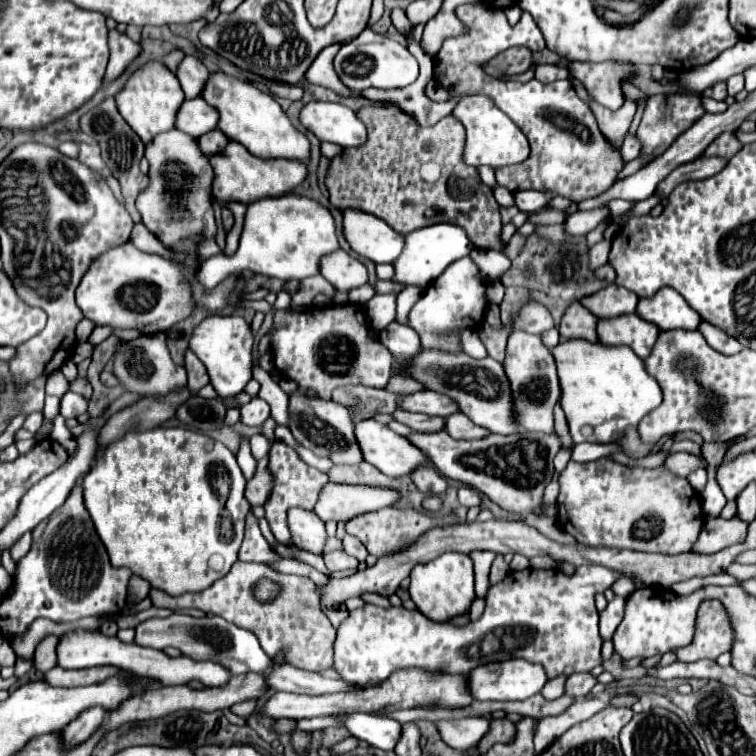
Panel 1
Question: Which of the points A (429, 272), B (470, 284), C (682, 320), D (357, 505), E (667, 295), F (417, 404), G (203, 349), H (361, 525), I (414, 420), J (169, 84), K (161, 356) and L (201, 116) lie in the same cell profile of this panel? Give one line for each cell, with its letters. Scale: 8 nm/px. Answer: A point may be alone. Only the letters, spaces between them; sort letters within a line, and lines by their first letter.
A
B
C E
D
F
G
H
I
J
K
L

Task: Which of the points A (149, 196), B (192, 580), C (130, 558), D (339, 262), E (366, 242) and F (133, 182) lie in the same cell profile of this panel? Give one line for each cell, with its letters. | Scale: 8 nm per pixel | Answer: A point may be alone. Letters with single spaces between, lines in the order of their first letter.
A
B C
D
E
F

